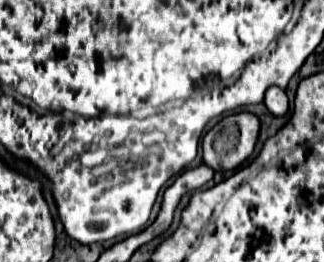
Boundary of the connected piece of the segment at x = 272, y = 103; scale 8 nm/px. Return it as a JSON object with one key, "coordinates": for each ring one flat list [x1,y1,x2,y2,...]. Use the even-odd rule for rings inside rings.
{"coordinates":[[275,85,269,87,267,93,265,93,265,107,269,109,271,115,283,117,287,113,287,109,289,109,289,101,287,101,285,91,279,89,279,87,275,87]]}

